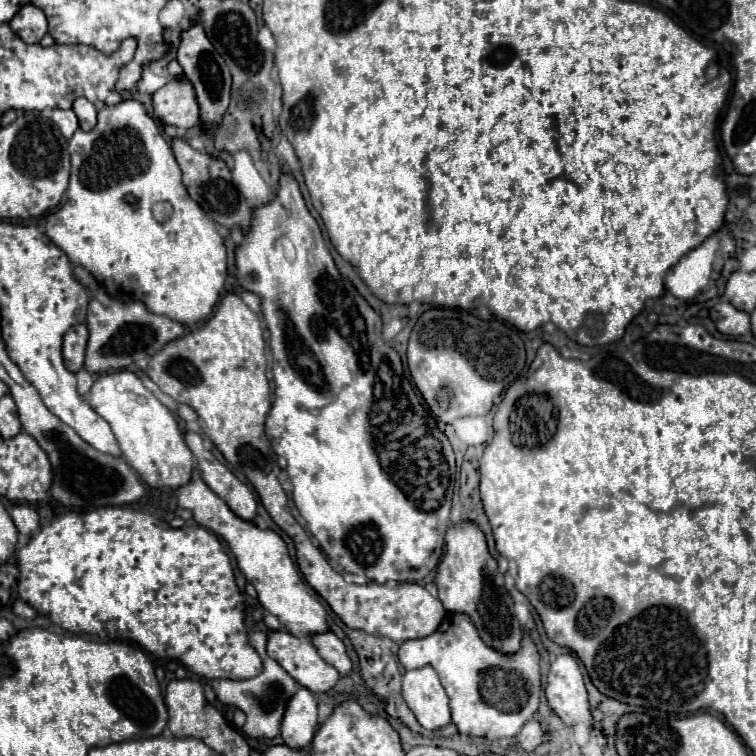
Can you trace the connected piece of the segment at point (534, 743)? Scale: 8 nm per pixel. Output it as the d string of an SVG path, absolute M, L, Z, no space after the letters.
M529 720L519 736L517 736L517 742L519 746L525 750L525 752L533 752L541 742L543 742L543 730L541 730L541 724L537 720Z

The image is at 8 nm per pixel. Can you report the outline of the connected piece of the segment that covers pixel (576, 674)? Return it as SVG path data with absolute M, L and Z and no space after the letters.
M561 654L551 662L545 698L549 708L567 724L587 724L593 728L593 714L587 700L583 674L571 654Z

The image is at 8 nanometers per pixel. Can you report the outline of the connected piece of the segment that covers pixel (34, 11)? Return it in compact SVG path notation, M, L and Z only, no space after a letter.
M25 4L9 24L13 32L25 40L25 44L37 44L47 34L45 14L33 4Z

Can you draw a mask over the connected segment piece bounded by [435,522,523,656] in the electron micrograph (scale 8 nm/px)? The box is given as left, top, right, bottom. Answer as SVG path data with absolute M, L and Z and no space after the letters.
M457 524L447 530L445 556L437 566L435 584L439 588L439 600L449 614L467 614L475 624L479 638L497 652L511 656L521 650L523 630L513 610L513 600L503 584L503 574L497 570L497 562L487 550L483 532L471 524Z

